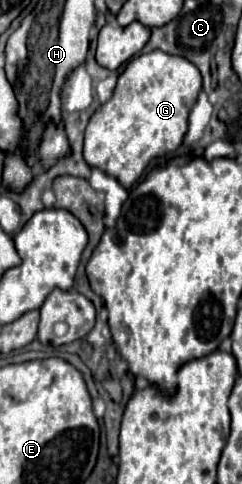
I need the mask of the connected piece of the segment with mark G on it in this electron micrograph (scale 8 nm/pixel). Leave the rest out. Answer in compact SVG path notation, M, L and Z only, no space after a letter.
M159 49L133 57L127 63L125 71L119 75L113 97L93 113L87 125L83 157L87 157L87 163L91 167L99 167L107 175L113 175L125 189L131 189L151 159L175 151L183 143L183 137L189 127L187 117L197 101L199 91L201 91L201 73L185 57L169 55Z

